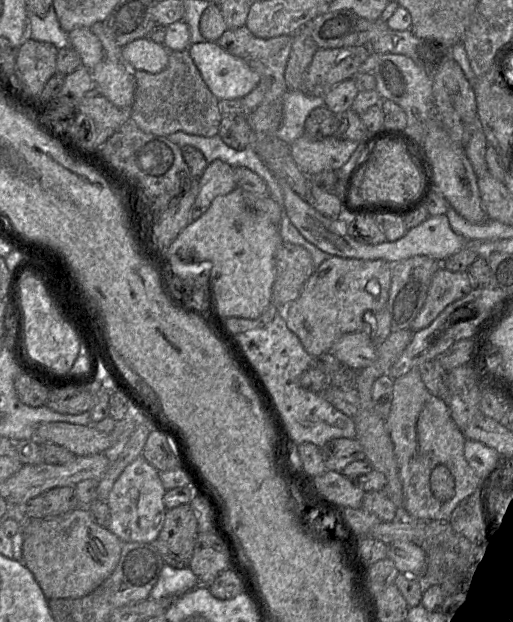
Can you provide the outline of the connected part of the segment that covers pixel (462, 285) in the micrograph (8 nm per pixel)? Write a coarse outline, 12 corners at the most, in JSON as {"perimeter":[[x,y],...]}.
{"perimeter":[[440,267],[432,276],[413,332],[472,290],[467,271]]}

